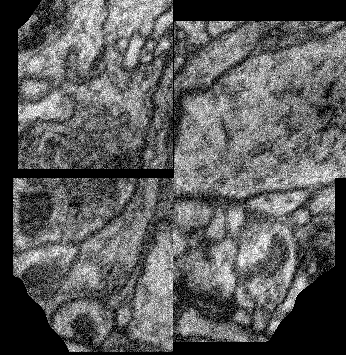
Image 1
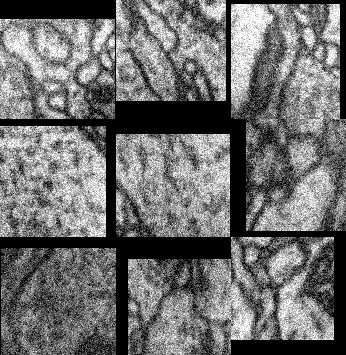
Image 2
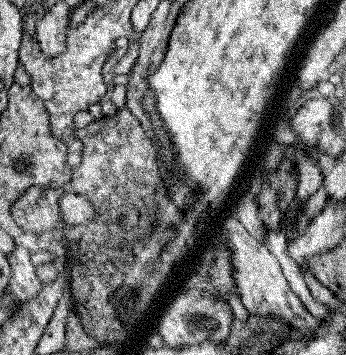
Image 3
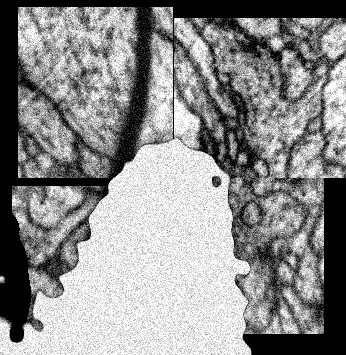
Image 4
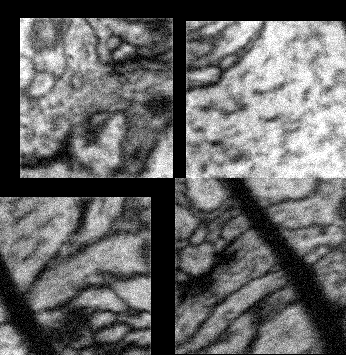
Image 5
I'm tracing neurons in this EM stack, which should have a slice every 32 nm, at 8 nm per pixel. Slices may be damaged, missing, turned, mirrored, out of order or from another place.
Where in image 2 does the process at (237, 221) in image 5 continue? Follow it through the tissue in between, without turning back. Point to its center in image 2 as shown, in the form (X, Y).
(242, 321)

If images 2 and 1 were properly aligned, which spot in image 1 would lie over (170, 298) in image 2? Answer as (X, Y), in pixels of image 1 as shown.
(103, 5)

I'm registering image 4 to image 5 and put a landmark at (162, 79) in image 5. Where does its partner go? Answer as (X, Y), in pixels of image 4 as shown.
(257, 294)

